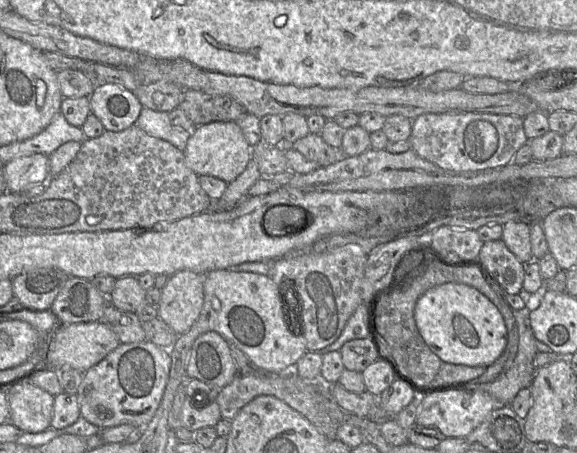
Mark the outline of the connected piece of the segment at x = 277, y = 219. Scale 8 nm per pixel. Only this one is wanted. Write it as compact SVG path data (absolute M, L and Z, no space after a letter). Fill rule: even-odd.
M276 205L267 210L263 218L263 229L273 236L290 236L305 229L302 218L307 212L295 205Z

